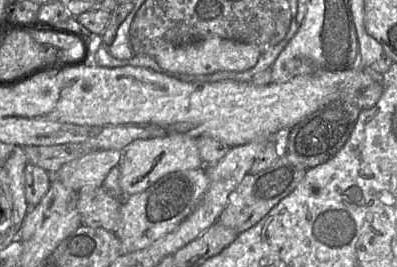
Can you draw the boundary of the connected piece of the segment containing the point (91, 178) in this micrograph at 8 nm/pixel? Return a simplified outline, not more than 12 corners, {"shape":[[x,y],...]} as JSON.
{"shape":[[94,150],[49,174],[68,189],[102,186],[118,150]]}

